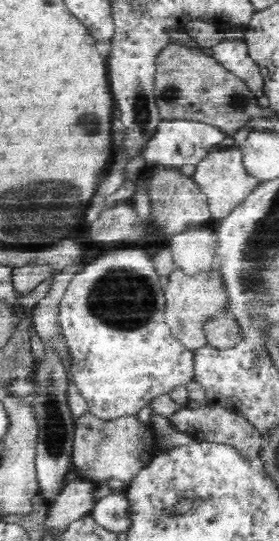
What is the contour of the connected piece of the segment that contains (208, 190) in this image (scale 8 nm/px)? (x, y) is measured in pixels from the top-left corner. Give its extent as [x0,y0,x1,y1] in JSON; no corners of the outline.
[193,145,261,220]

